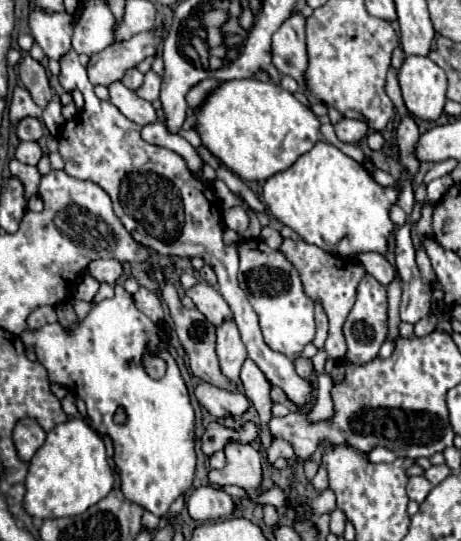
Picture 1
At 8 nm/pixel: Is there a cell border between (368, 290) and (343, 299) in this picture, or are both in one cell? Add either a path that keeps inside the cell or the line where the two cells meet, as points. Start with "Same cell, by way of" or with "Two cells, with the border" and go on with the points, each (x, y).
Two cells, with the border (341, 362), (342, 357), (347, 351), (342, 331), (343, 324), (353, 304), (355, 304), (359, 282), (361, 282), (366, 273)

